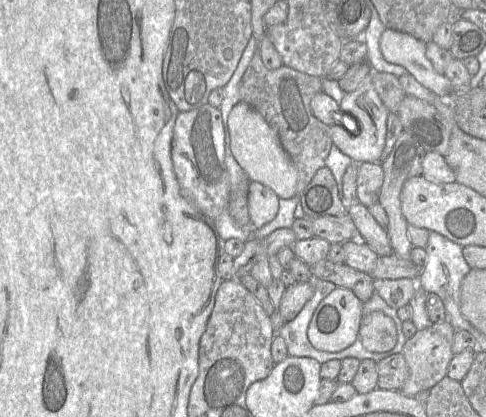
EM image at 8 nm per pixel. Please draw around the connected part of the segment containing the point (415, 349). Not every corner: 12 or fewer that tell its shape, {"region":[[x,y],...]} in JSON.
{"region":[[448,322],[417,330],[403,350],[418,397],[447,376],[457,330]]}

